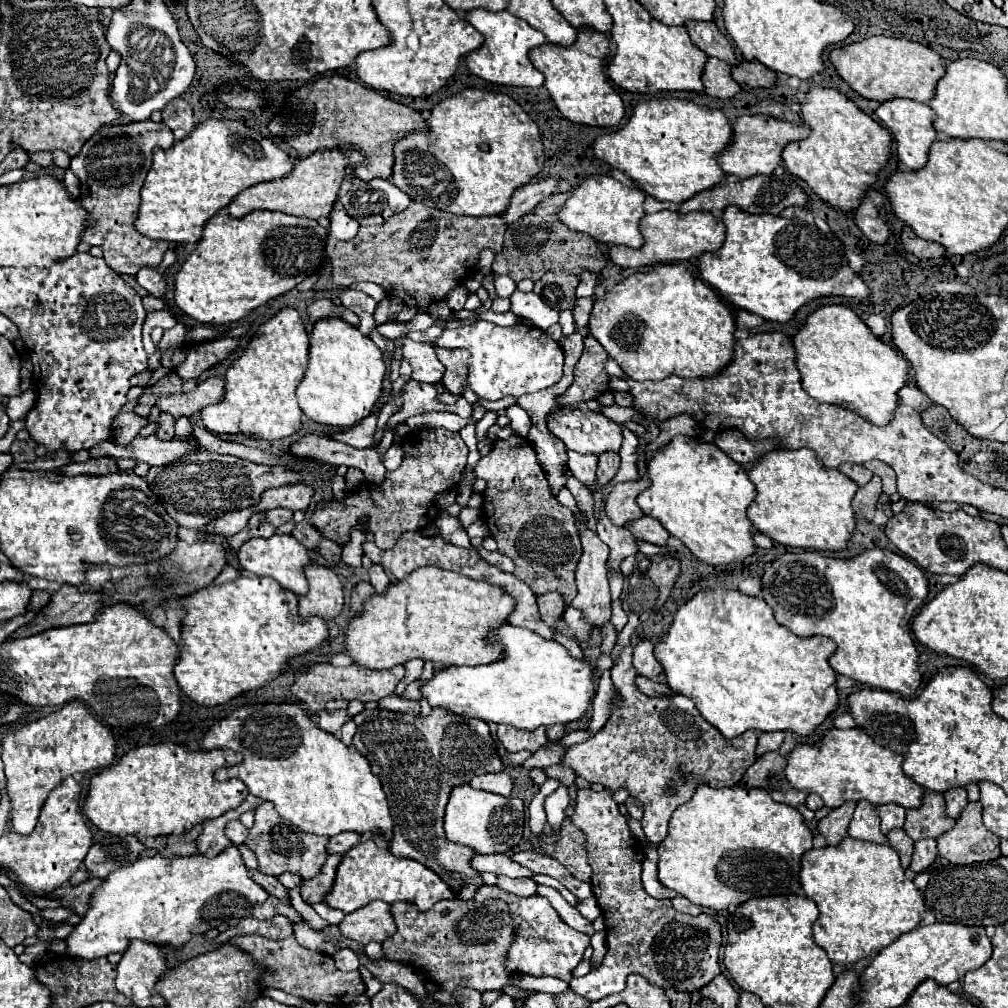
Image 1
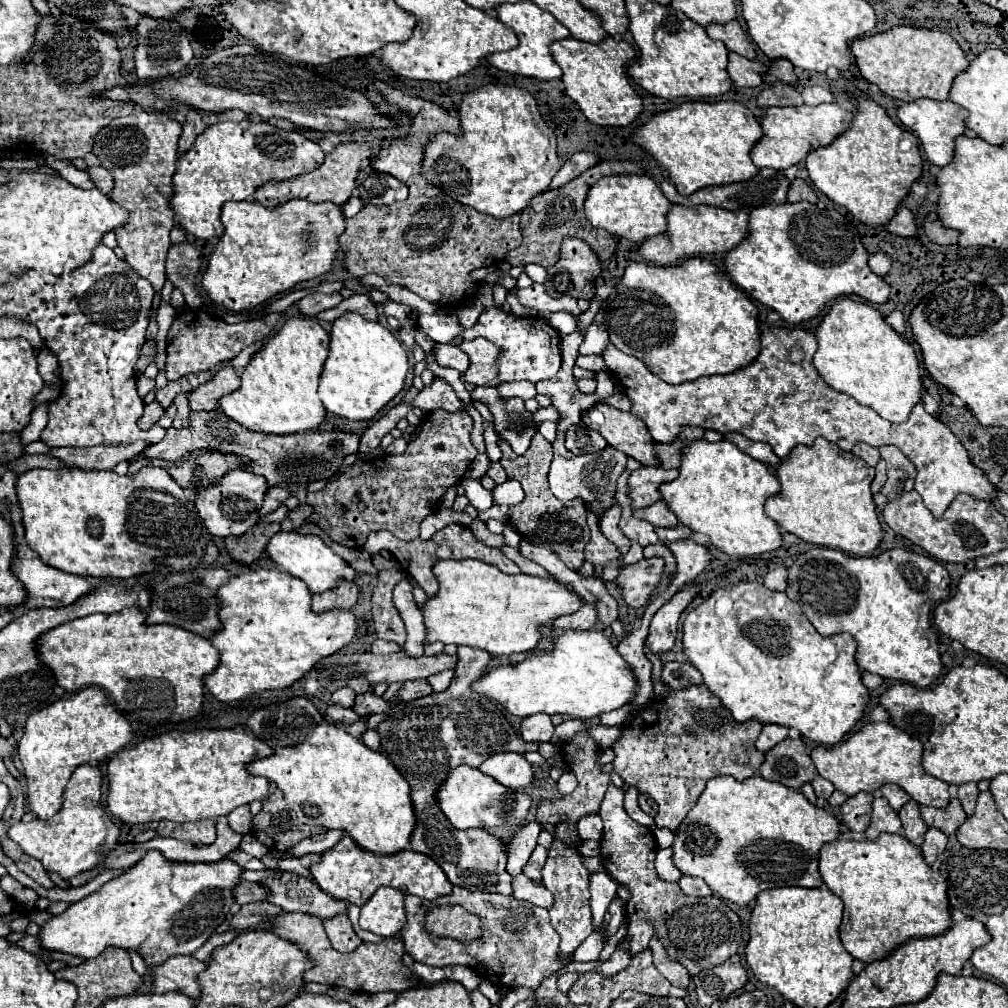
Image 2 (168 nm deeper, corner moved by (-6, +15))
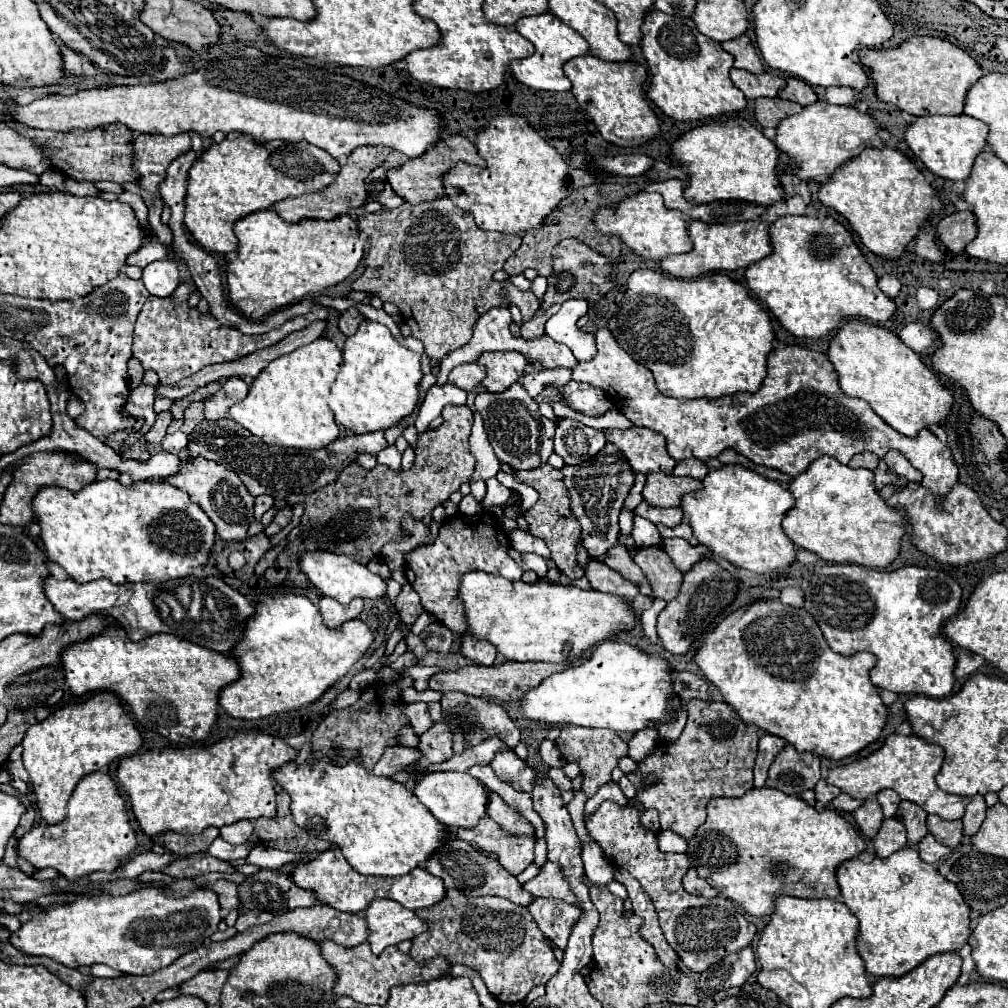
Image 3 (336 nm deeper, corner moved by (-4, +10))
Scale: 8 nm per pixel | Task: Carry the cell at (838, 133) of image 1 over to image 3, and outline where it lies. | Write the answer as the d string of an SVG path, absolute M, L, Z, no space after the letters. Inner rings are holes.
M867 146L859 156L843 162L827 182L821 182L817 196L849 220L871 252L893 260L911 244L921 222L943 208L915 162L905 152L889 146Z

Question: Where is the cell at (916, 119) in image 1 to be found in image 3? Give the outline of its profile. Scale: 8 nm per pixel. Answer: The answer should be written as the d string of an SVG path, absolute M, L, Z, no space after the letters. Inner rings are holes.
M967 114L959 116L917 116L905 130L905 142L929 172L949 180L965 180L975 162L975 154L985 150L987 126Z

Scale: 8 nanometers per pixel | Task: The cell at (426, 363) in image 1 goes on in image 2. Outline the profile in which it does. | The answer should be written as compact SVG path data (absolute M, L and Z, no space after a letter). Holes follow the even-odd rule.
M435 343L435 355L437 355L437 363L441 367L451 367L451 369L457 369L459 373L465 373L467 367L469 367L469 357L459 349L459 347L453 347L453 345L439 345Z

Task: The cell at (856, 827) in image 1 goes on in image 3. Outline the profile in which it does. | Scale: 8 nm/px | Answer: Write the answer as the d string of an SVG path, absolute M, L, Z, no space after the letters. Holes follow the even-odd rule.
M885 818L877 836L873 838L873 846L875 846L875 854L879 858L887 858L891 856L895 850L899 850L903 844L907 844L905 838L905 826L895 820L895 818Z

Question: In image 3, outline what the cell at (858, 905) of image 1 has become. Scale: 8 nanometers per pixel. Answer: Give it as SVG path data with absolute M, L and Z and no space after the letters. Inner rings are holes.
M903 846L893 852L889 858L873 858L871 862L861 862L851 858L837 866L835 878L841 892L841 902L853 912L859 920L857 930L857 952L865 962L869 974L883 976L903 976L913 970L919 962L933 954L957 952L969 940L969 906L965 904L957 886L945 880L935 866L921 862L919 852L911 846Z

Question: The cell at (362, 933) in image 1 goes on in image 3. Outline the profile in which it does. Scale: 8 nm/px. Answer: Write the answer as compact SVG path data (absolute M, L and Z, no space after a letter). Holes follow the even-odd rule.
M373 900L367 910L363 912L363 918L367 920L371 950L379 954L383 948L391 944L399 944L403 940L411 940L417 934L423 934L427 930L427 922L417 918L413 910L407 910L399 902L393 900Z

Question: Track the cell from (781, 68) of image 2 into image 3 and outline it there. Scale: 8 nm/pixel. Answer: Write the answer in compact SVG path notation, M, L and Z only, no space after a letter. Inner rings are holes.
M785 78L787 86L783 90L779 90L779 96L781 98L787 98L787 100L795 100L799 102L801 106L807 106L807 104L813 104L817 100L815 92L811 90L809 84L797 80L797 78Z

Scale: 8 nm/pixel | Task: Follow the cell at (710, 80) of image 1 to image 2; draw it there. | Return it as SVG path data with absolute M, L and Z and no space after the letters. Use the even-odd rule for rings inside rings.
M729 53L727 73L731 75L735 87L757 87L763 83L767 67L759 61L749 61L737 53Z

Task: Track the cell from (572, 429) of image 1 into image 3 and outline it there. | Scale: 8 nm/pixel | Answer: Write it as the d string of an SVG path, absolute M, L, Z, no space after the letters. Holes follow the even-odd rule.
M627 428L627 430L605 430L607 442L615 444L629 460L633 472L651 474L665 472L671 474L677 460L673 460L665 450L665 438L649 428Z

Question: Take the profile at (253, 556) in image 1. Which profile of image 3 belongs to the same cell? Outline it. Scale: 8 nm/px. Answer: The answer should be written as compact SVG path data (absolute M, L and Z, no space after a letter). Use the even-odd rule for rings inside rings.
M317 550L317 552L303 552L299 558L299 568L301 572L309 578L315 590L319 590L323 596L331 596L337 602L345 604L351 602L355 596L361 598L381 598L385 594L385 580L379 578L377 574L371 574L367 566L353 562L347 556L337 556L327 550Z

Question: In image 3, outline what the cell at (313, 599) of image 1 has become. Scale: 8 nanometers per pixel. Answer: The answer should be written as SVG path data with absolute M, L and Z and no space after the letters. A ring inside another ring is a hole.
M323 596L323 598L319 598L317 606L319 606L325 626L339 628L343 622L359 618L359 614L363 610L363 598L353 598L349 604L341 604L341 602L335 602L333 598Z

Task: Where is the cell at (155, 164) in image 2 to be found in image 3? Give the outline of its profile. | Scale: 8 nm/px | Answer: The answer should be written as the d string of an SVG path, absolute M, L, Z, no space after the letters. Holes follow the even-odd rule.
M131 132L133 152L133 170L139 174L139 188L145 192L155 192L165 178L165 170L173 158L191 148L189 134L177 136L159 136L159 134L139 134Z

